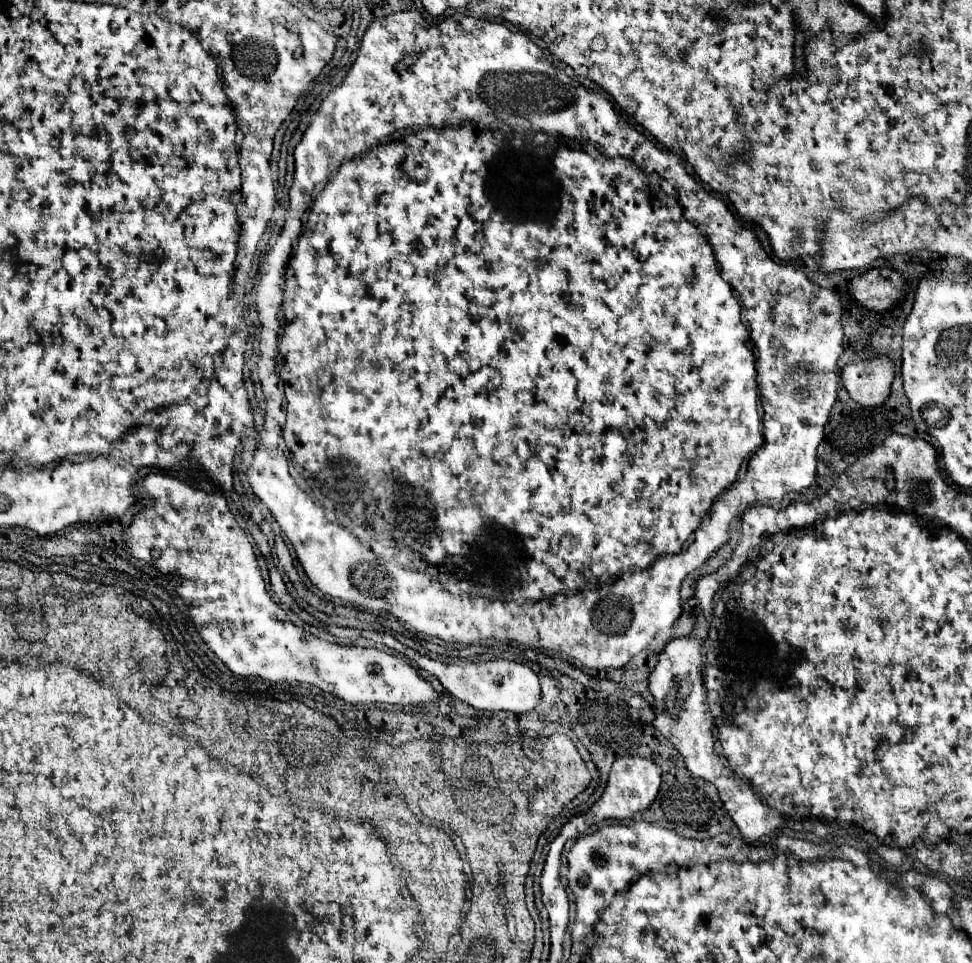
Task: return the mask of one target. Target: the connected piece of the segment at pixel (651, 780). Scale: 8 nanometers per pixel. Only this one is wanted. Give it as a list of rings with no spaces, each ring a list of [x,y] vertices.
[[[620,757],[614,761],[608,785],[602,797],[590,807],[590,811],[598,811],[598,819],[624,820],[632,818],[638,811],[644,811],[652,805],[658,795],[662,783],[662,769],[644,757]]]

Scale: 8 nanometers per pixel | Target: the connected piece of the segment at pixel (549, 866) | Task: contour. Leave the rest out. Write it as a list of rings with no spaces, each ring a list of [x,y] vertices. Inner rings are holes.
[[[554,839],[540,877],[540,885],[542,885],[542,901],[548,911],[552,927],[560,927],[564,931],[568,925],[568,897],[560,879],[562,849],[564,849],[564,843],[556,843]]]

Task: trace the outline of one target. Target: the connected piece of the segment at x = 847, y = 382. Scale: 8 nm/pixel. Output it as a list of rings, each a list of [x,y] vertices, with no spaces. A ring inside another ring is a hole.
[[[872,355],[866,367],[850,363],[842,369],[842,385],[860,405],[882,405],[892,391],[894,363],[884,355]]]

